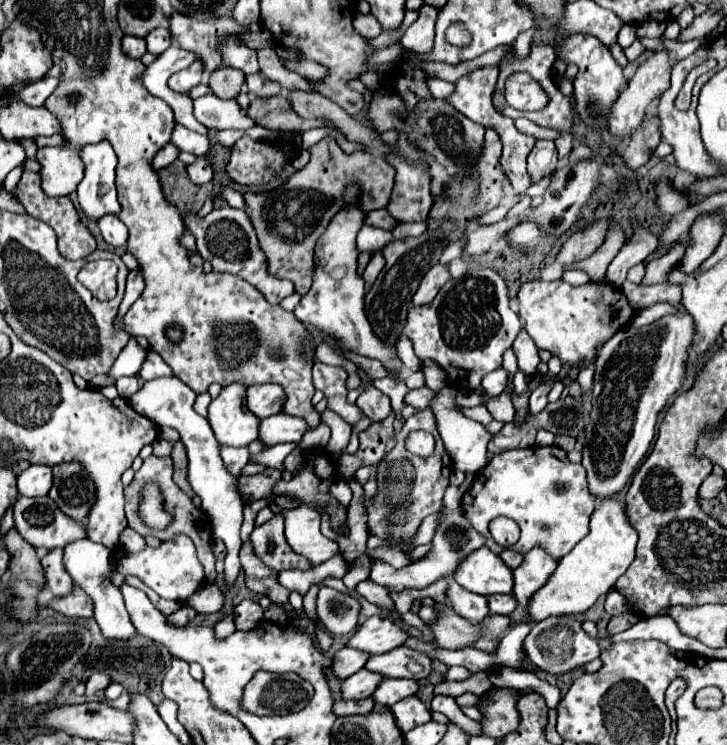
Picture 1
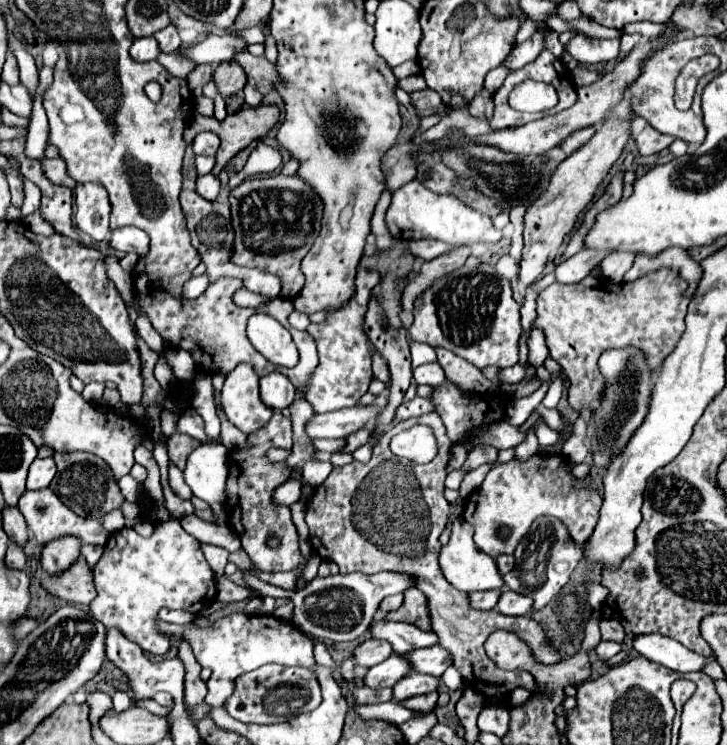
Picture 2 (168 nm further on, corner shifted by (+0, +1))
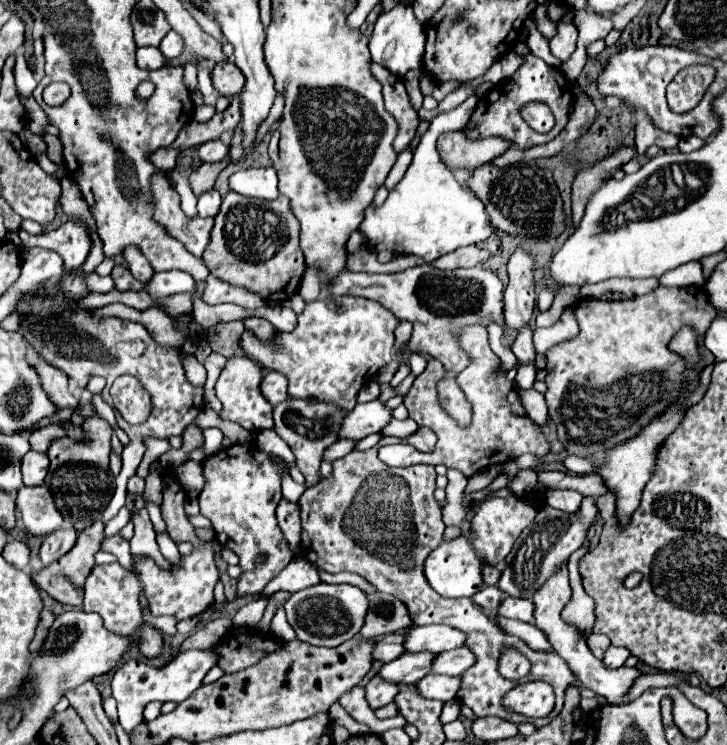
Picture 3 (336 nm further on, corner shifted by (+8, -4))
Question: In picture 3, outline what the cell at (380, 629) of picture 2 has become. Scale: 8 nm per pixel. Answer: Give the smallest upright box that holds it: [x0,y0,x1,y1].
[405,624,465,652]

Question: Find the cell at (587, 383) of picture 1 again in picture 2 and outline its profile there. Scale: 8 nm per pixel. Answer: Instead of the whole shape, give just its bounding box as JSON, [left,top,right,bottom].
[562,412,589,463]

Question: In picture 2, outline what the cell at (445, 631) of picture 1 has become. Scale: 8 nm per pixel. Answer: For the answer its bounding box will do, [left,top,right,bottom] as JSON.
[383,587,431,631]

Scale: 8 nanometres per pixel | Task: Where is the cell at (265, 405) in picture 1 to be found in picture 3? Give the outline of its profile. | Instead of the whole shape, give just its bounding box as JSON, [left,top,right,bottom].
[261,372,287,406]

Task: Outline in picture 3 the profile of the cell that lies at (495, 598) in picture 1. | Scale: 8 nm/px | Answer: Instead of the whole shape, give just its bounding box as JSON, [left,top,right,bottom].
[497,596,533,622]

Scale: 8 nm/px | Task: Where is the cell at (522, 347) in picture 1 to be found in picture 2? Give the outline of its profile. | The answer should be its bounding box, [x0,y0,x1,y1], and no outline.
[529,329,549,367]

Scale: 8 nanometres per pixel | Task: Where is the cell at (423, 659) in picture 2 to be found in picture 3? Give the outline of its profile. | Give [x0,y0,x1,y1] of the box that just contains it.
[431,646,475,676]

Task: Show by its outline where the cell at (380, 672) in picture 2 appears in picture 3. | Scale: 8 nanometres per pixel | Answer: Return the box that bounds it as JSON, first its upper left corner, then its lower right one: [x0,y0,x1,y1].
[379,652,435,684]

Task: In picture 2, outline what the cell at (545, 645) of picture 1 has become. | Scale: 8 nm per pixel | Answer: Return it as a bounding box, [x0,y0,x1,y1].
[595,641,623,661]

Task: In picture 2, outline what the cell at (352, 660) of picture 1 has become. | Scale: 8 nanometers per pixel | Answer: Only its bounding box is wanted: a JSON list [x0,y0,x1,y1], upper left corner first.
[353,639,393,669]

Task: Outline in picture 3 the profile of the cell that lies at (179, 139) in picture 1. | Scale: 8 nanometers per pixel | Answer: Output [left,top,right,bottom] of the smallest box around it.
[197,140,229,162]

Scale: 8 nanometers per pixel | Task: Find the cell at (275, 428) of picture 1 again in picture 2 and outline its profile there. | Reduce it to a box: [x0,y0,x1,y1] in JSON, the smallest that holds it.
[307,405,381,439]

